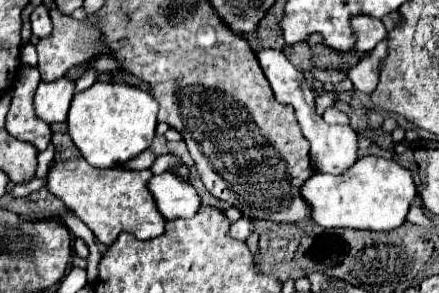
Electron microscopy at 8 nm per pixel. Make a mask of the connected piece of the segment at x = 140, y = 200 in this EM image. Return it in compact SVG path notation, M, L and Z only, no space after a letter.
M53 134L51 142L55 146L55 162L47 176L47 190L57 196L75 216L79 216L99 242L111 246L119 232L135 234L139 240L161 236L165 230L165 218L159 214L155 200L147 190L147 180L153 176L151 170L97 170L81 158L81 152L77 146L73 146L67 134Z

